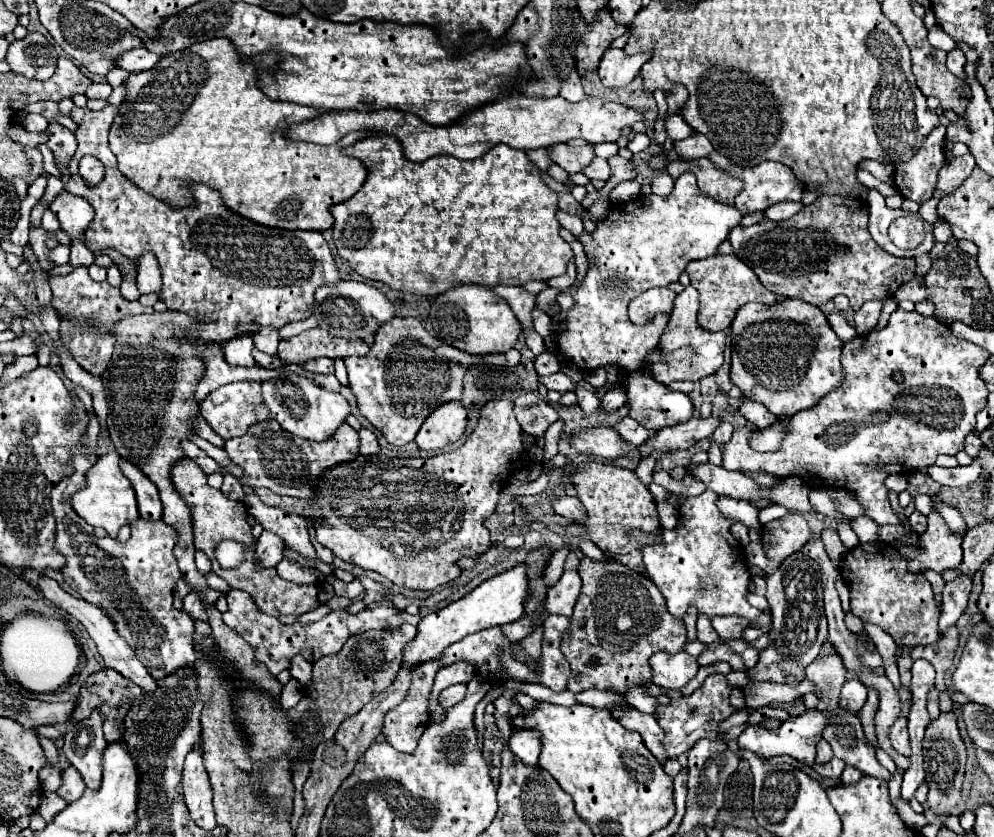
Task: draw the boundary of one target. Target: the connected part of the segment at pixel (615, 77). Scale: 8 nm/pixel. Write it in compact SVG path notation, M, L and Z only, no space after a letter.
M610 49L604 53L598 65L600 81L606 87L622 87L630 83L642 69L642 65L650 59L650 53L626 55L622 49Z

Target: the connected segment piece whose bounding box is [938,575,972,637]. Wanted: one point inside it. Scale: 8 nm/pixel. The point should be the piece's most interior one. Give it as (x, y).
(956, 592)

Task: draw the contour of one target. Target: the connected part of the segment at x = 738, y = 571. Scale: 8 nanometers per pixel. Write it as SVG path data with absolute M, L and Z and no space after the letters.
M710 489L698 497L684 499L684 503L678 507L678 511L684 511L684 515L678 517L676 541L640 549L646 573L664 595L670 615L678 619L684 619L686 611L696 607L698 613L710 619L716 615L736 615L746 617L750 627L770 627L772 617L766 617L746 601L752 575L748 571L740 541L736 543L736 537L730 533L732 523L722 517L720 509L716 507L716 499L718 495Z

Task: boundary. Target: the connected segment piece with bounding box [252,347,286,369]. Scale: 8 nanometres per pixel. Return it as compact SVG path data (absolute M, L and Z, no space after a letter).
M256 347L252 350L252 356L256 359L256 362L266 369L278 368L285 366L286 364L278 357L278 355L270 356L261 351Z

